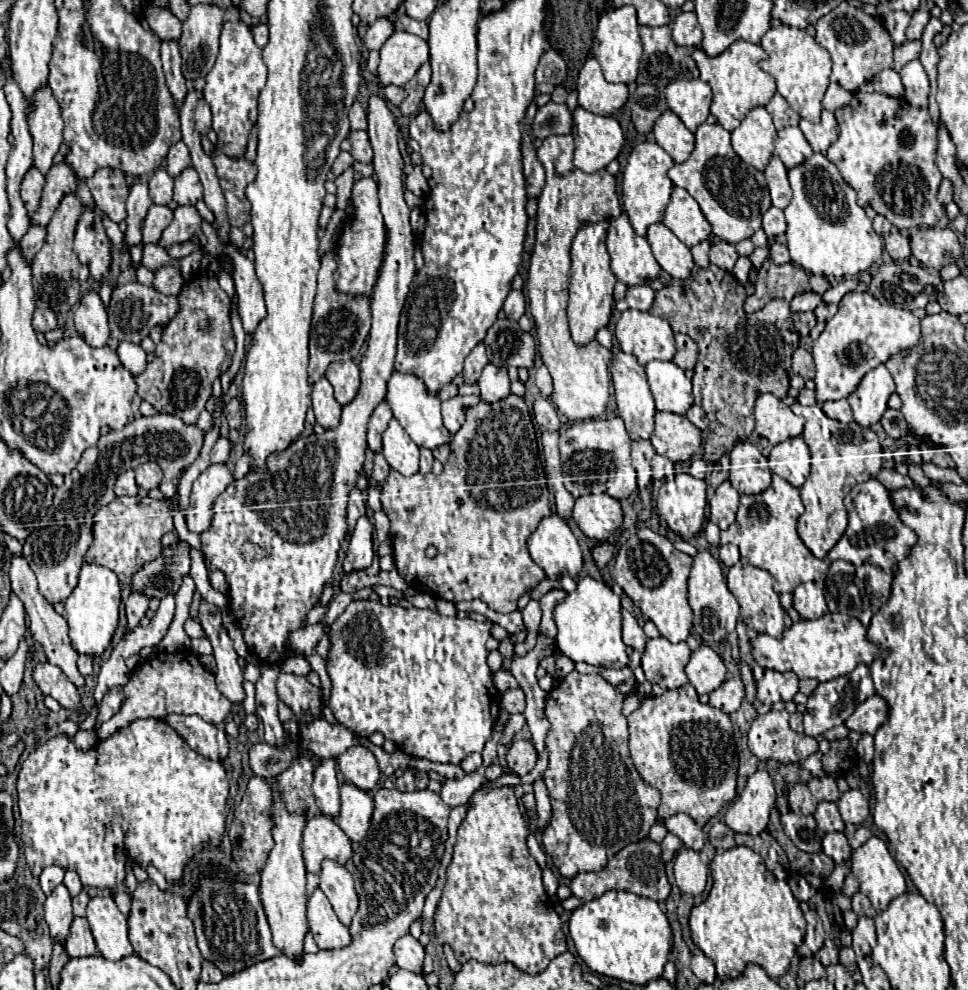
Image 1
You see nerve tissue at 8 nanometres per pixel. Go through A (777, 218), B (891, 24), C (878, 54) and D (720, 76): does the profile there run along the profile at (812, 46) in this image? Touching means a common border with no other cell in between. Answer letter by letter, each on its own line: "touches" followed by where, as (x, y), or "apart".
A: apart
B: apart
C: touches (828, 54)
D: touches (763, 69)

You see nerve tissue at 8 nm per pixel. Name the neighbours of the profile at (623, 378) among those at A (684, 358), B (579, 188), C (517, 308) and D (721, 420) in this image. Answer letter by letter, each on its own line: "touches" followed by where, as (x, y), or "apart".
A: apart
B: touches (608, 370)
C: apart
D: apart

